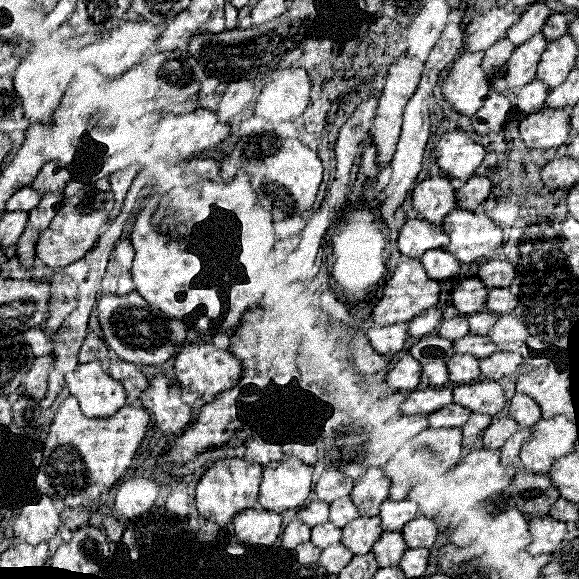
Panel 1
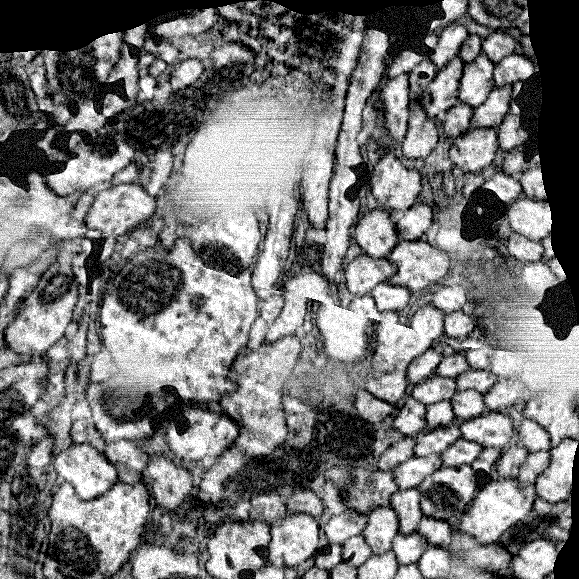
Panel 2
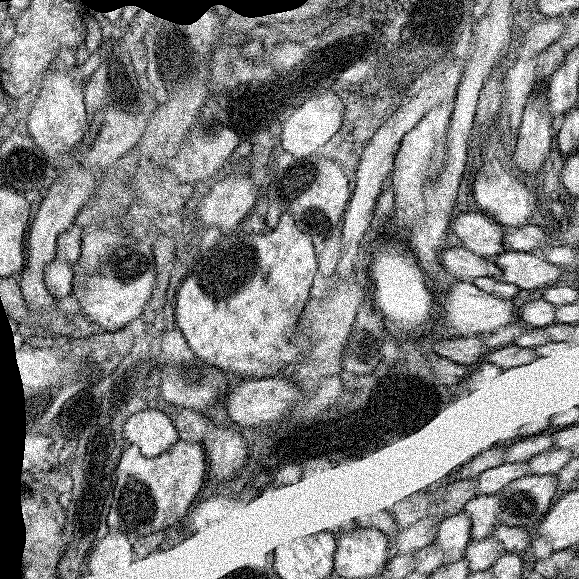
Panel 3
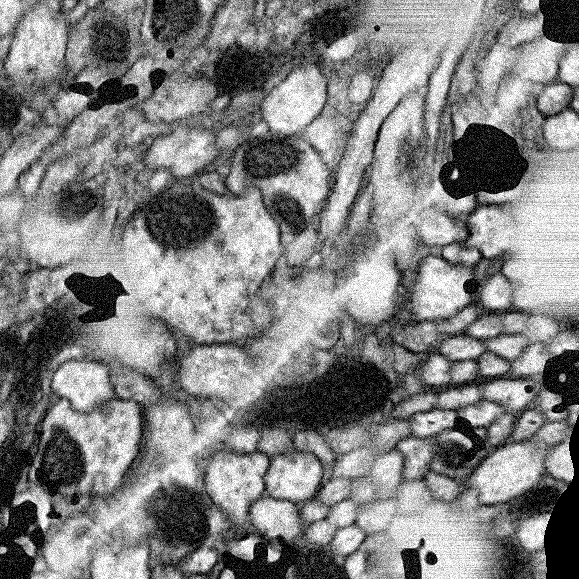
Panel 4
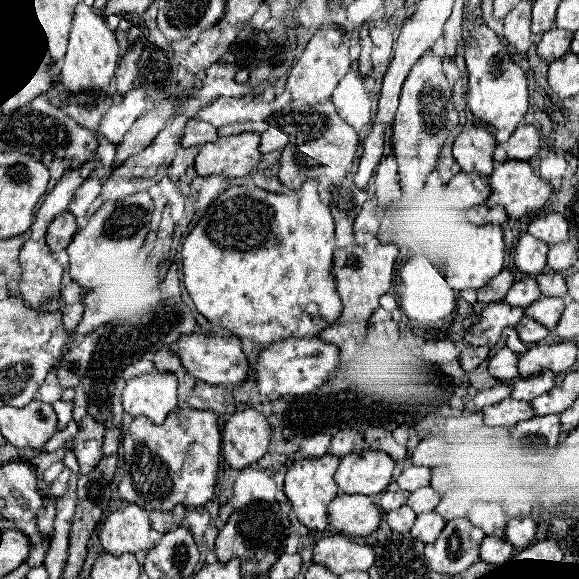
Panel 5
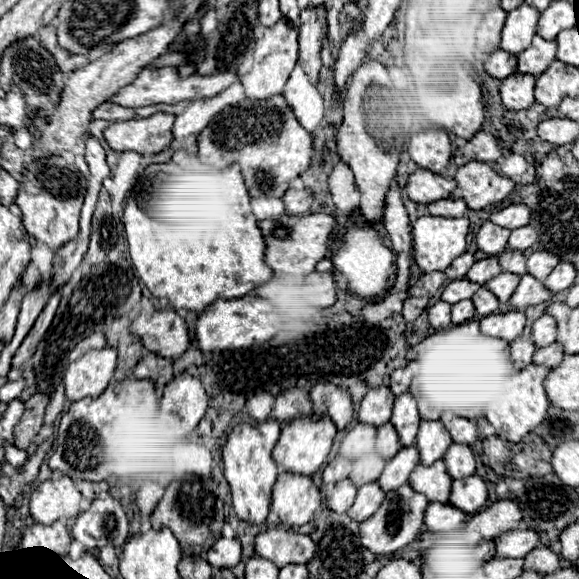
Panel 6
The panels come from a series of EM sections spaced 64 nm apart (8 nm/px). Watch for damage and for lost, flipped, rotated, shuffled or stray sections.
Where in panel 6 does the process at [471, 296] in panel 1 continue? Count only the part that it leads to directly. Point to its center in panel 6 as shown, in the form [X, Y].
[491, 238]

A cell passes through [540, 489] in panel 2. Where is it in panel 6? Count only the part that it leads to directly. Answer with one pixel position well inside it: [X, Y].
[572, 387]

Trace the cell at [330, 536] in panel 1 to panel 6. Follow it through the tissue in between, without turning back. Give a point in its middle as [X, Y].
[368, 468]

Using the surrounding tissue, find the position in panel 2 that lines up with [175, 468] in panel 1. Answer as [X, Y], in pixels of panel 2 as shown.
[180, 537]

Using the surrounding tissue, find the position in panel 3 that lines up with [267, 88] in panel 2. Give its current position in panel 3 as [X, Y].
[378, 68]

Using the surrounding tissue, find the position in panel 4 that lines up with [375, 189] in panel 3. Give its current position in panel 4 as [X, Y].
[355, 186]

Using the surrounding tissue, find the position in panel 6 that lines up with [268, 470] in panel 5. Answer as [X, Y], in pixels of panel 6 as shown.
[203, 440]

